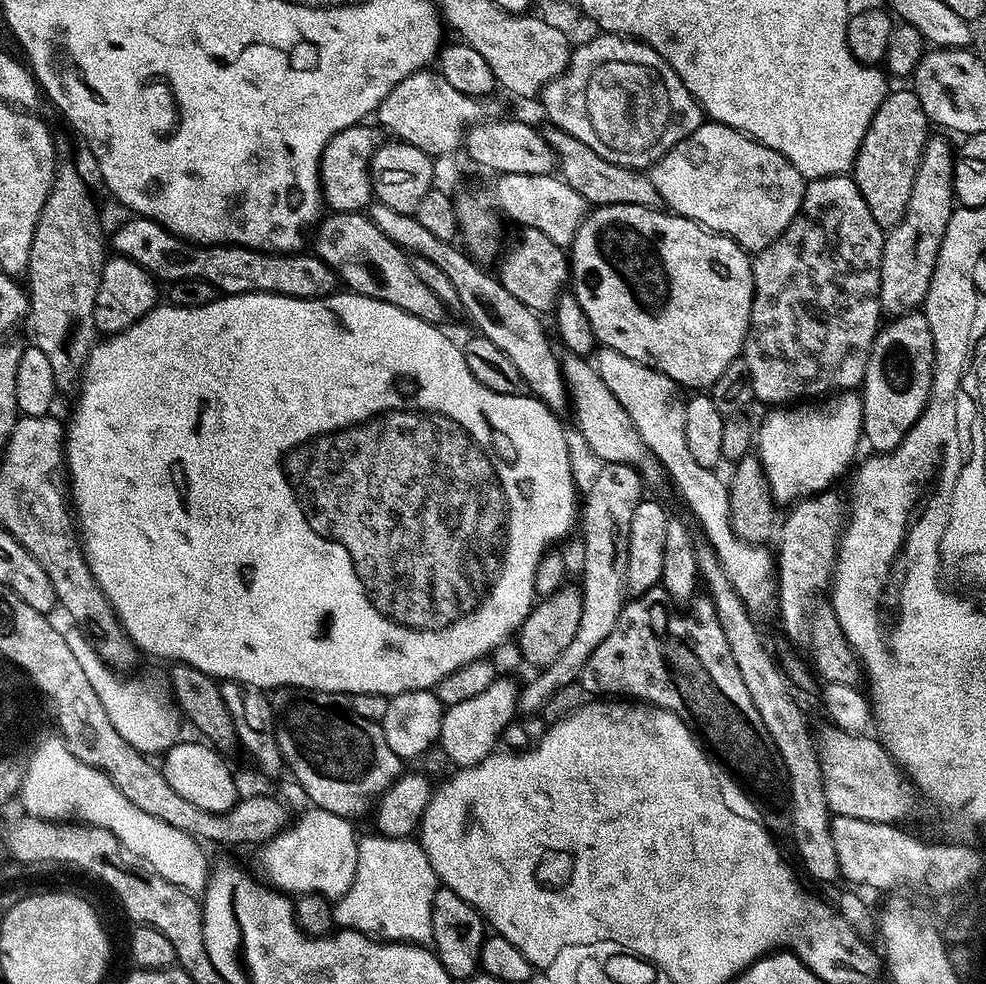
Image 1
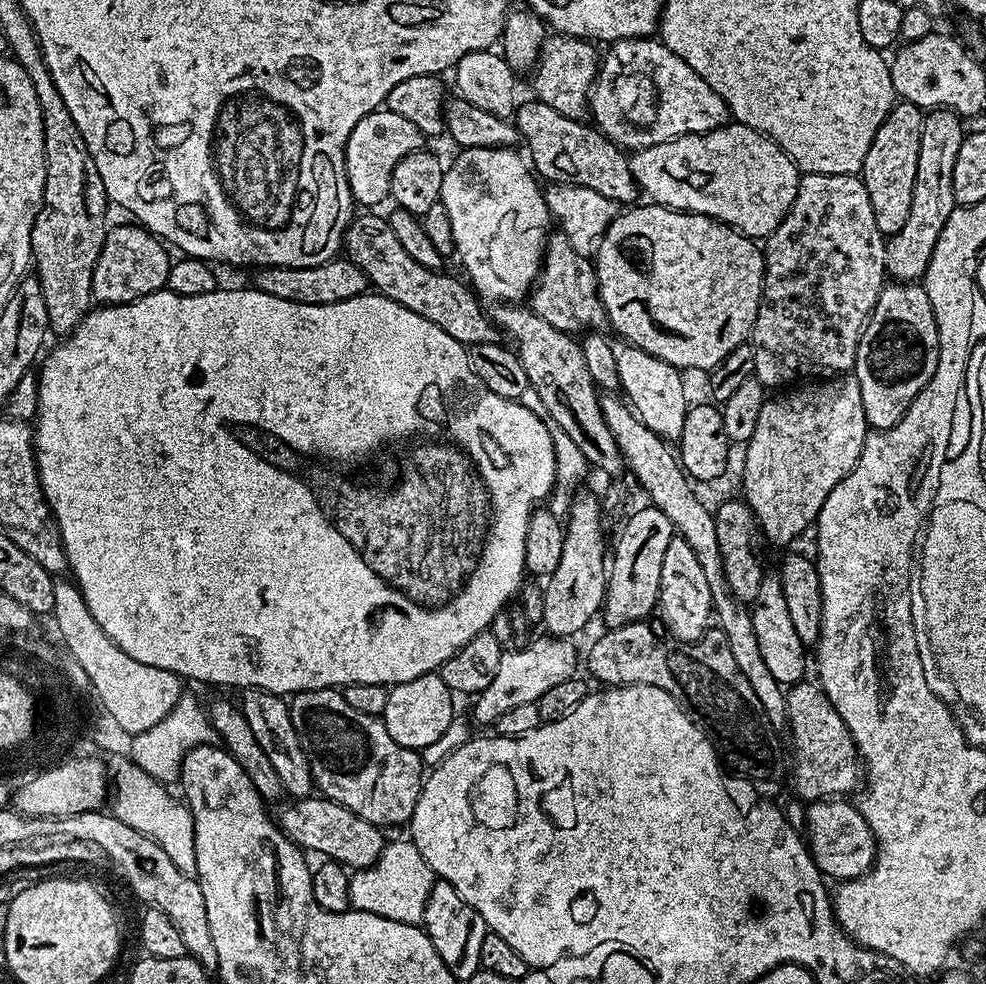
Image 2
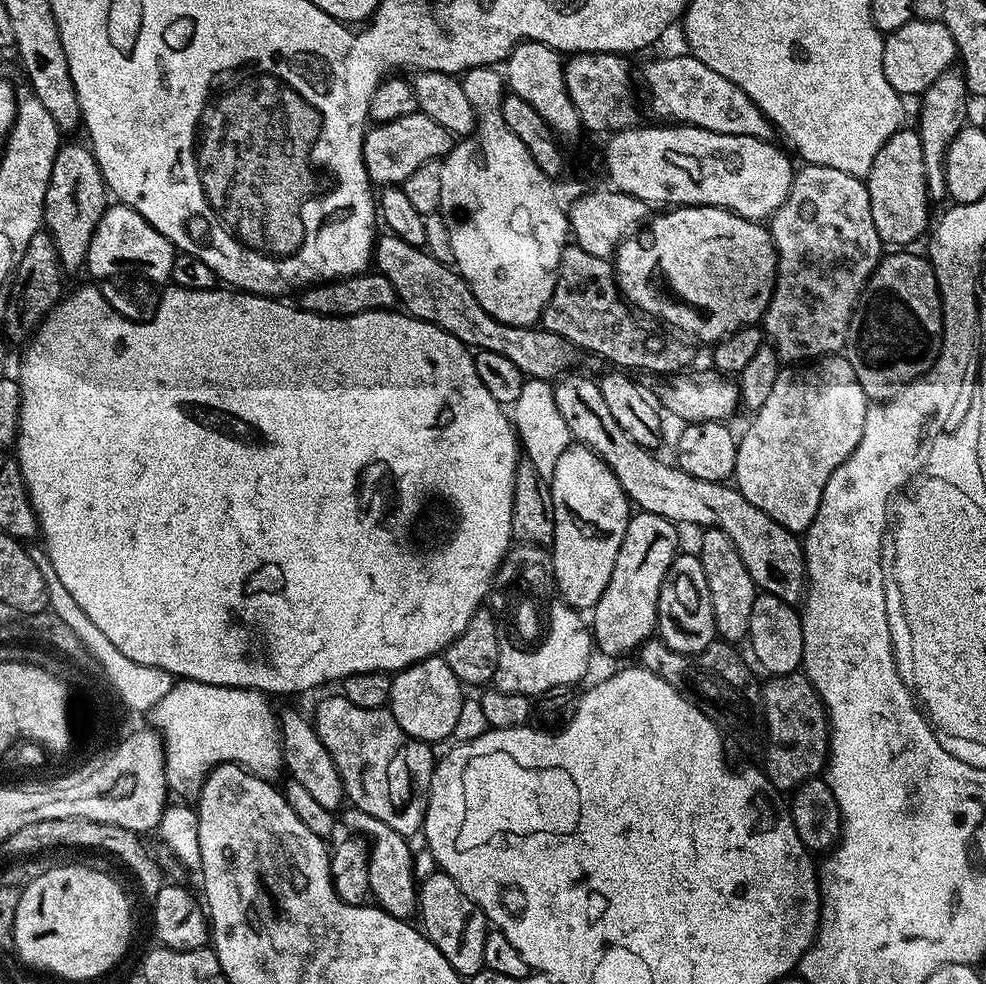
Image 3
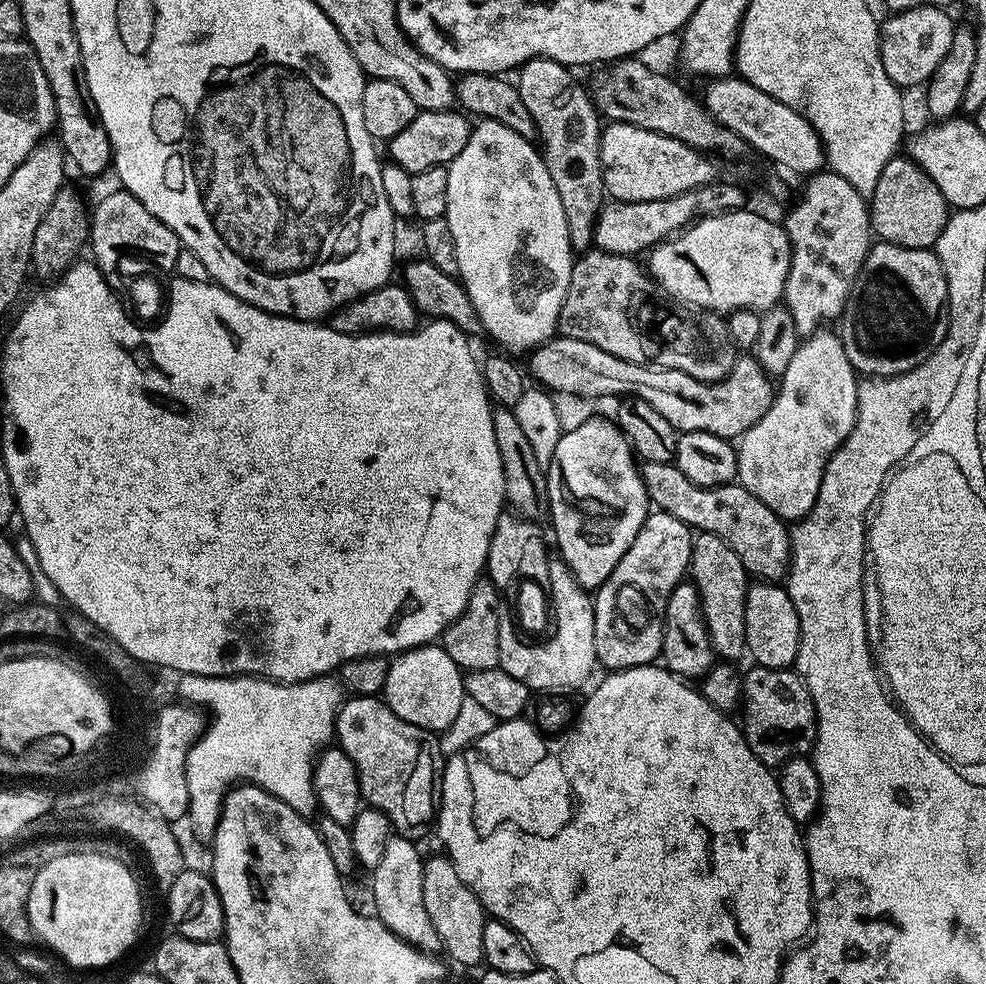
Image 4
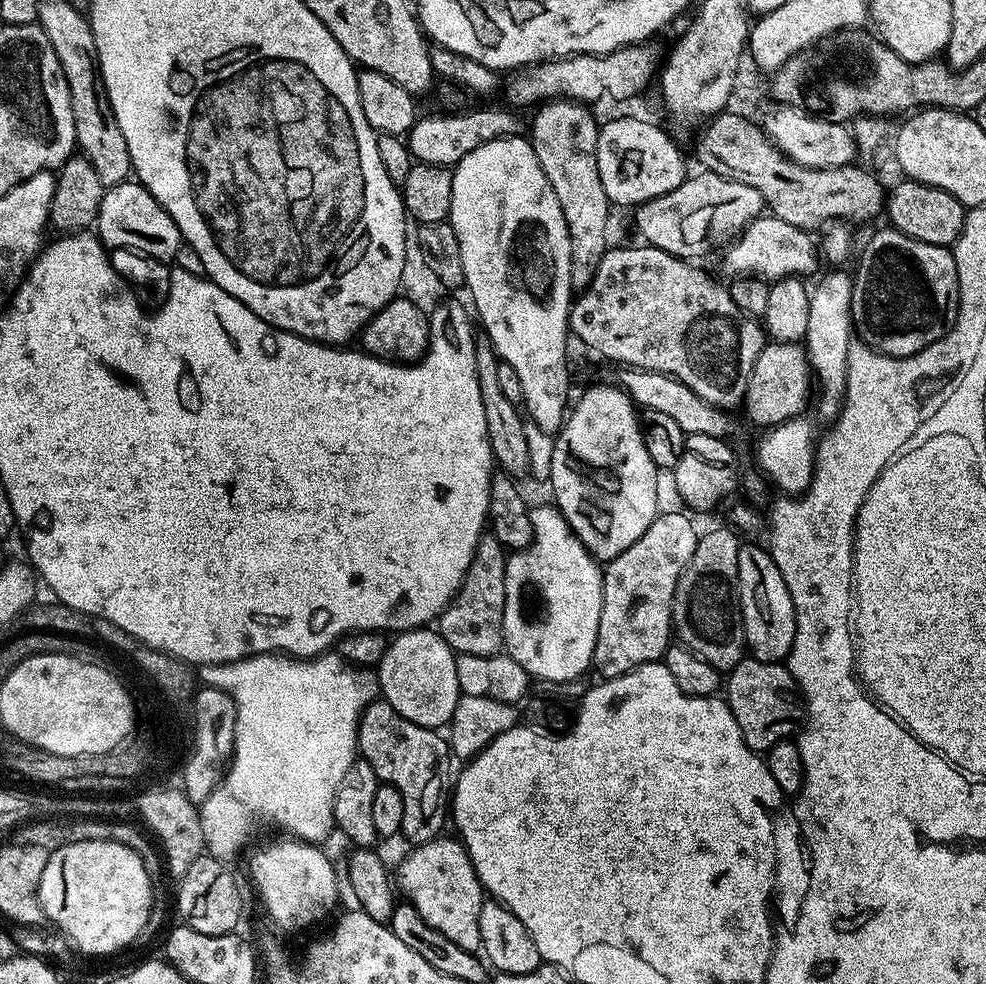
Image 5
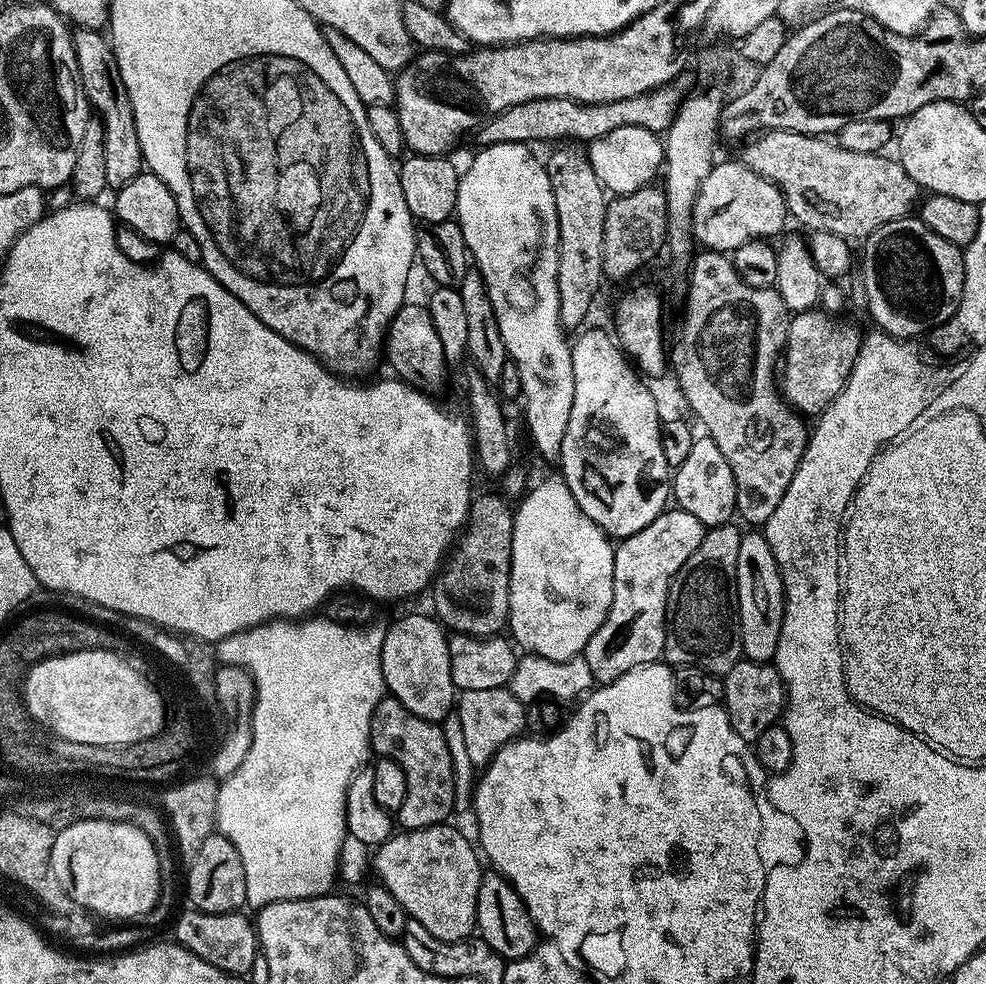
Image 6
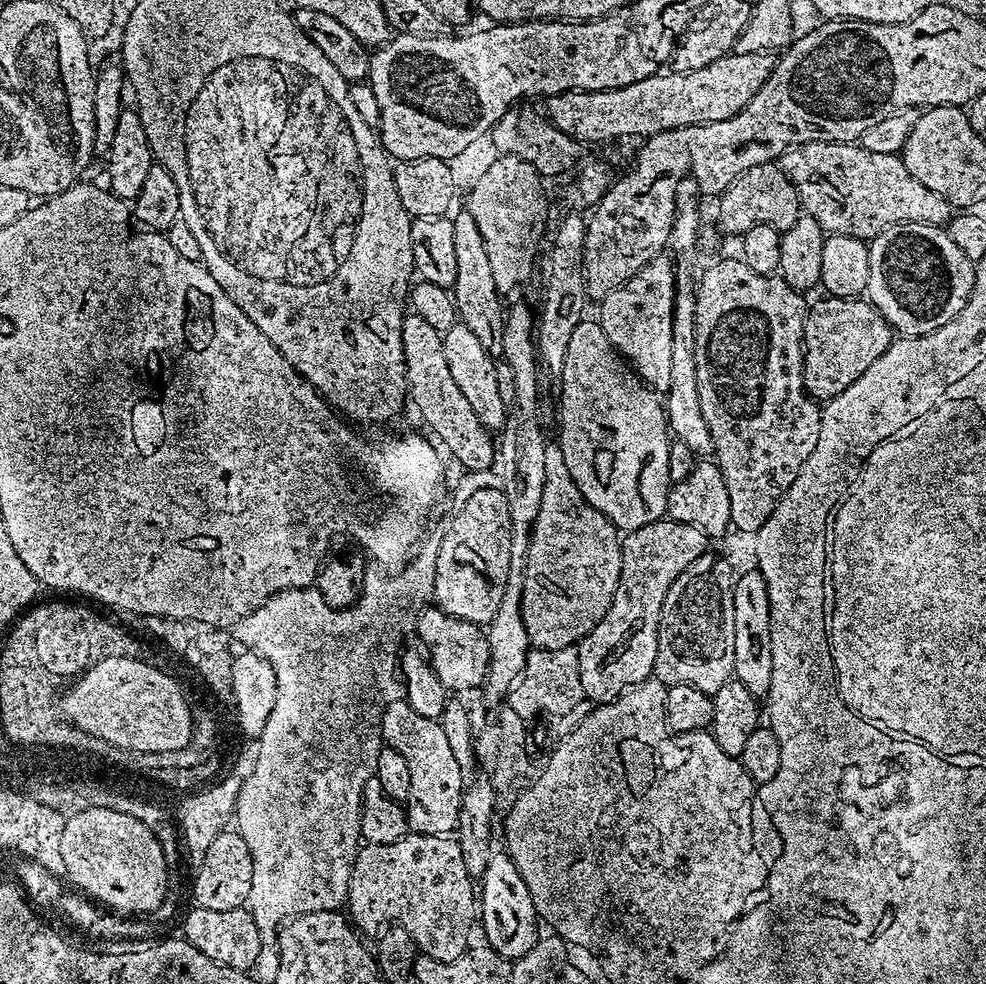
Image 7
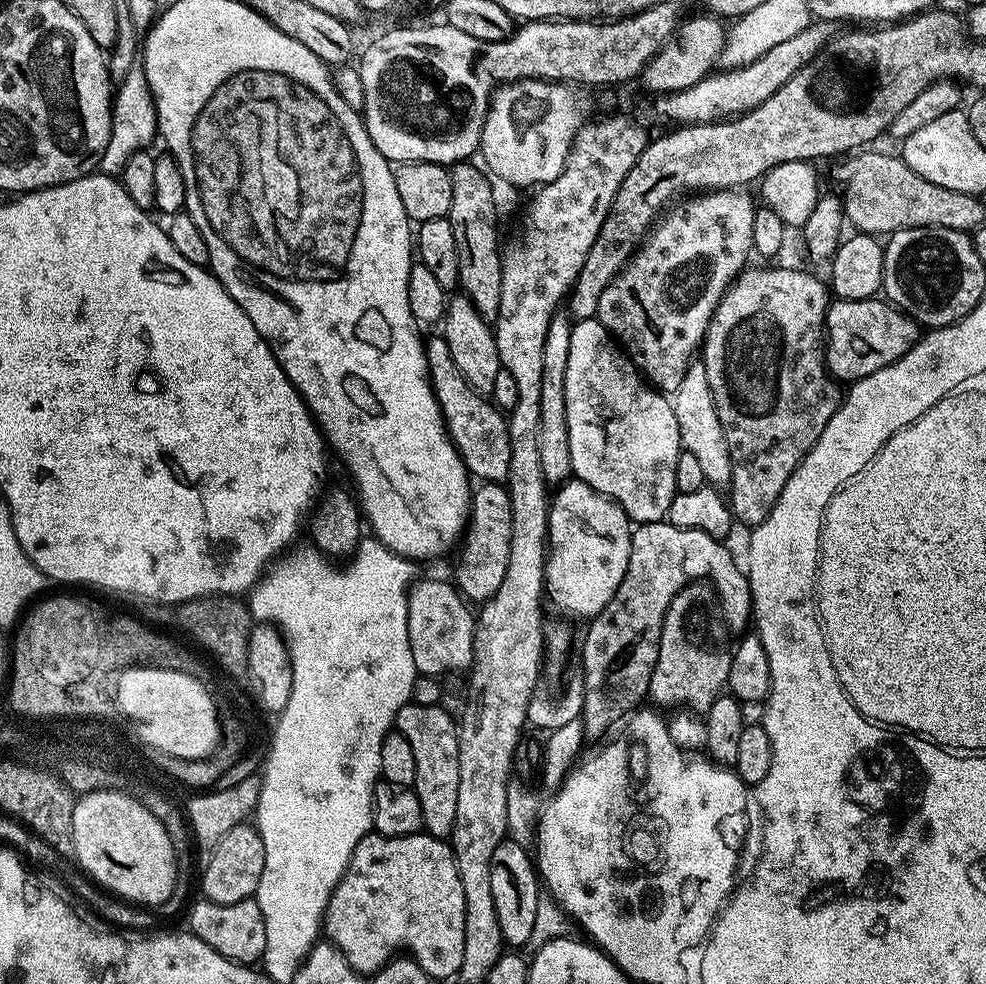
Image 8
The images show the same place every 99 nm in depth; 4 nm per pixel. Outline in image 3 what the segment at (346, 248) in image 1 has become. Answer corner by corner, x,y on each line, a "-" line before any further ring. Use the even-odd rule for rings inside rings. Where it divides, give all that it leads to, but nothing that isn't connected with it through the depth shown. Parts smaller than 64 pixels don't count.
391,234
381,235
374,245
374,268
387,278
390,286
394,286
399,307
412,319
438,326
451,339
462,342
465,349
503,354
510,358
510,362
514,362
514,366
518,366
518,370
524,372
525,377
552,382
565,375
571,369
568,367
576,360
576,345
558,334
546,331
543,326
519,328
506,322
498,322
498,318
486,314
486,310
482,310
478,298
474,298
470,286
460,277
455,267
438,262
438,258
431,256
424,248
410,246
410,242
402,242
402,238

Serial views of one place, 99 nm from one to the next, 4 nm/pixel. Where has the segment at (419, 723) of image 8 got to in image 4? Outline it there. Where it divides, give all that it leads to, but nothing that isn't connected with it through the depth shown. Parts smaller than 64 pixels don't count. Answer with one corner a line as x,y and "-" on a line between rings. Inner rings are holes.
353,695
348,699
336,712
334,740
354,762
363,803
386,813
399,835
426,835
438,815
442,755
437,733
398,718
380,696

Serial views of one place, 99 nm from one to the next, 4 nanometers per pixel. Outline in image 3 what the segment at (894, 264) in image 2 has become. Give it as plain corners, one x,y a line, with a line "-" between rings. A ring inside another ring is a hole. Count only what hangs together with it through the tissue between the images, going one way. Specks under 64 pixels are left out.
956,70
944,72
919,97
918,131
922,138
922,162
926,162
926,186
928,195
933,201
945,199
948,196
948,187
944,177
944,159
950,142
954,142
956,135
966,126
967,120
964,119
968,116
968,100
970,101
968,84
964,81
963,75

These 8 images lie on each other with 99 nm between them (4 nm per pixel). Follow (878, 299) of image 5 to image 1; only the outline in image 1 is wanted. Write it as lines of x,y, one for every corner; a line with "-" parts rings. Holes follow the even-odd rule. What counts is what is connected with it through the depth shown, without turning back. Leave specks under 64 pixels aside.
923,311
907,312
905,316
891,317
877,331
864,371
862,397
864,402
863,439
872,447
873,453
892,452
906,438
906,434
918,422
928,406
928,395
932,392
932,373
936,371
936,347
934,334
930,334
930,322

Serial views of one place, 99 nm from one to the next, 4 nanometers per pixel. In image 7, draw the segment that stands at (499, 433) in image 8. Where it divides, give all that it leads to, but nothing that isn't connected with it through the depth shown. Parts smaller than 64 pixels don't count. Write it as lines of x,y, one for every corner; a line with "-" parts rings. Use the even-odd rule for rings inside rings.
408,314
404,317
402,326
402,344
404,346
404,365
408,370
408,391
411,403
416,403
416,408
420,411
420,416
432,427
431,435
435,437
441,445
448,447
448,452
464,468
469,468
472,472
484,472
492,463
498,460
498,444
493,433
488,428
480,424
478,414
470,407
470,401
464,397
462,390
454,383
454,377
450,375
450,366
446,363
446,346
441,329
430,326
426,318
415,314

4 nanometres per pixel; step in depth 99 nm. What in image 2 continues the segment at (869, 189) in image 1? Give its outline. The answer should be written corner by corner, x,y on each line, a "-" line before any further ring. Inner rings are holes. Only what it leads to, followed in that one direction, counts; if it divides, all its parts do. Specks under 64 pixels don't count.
900,102
884,119
882,126
874,134
874,142
870,142
870,150
866,150
866,162
862,169
862,179
866,186
866,194
870,194
870,207
874,209
874,222
878,222
878,230
885,238
890,238
906,226
906,218
910,218
910,204
914,202
914,178
918,174
918,142
922,142
924,133
924,112
915,104

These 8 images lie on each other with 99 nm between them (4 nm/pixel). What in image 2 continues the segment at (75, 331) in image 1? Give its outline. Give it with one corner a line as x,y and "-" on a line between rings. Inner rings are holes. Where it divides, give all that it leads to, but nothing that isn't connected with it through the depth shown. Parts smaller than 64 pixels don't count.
37,71
32,81
38,94
38,106
42,106
46,138
44,203
32,227
32,254
40,270
38,276
44,289
51,331
68,334
88,313
94,300
94,266
104,245
110,201
106,186
102,186
102,174
98,174
98,166
94,166
94,158
90,158
86,138
82,138
74,118
70,118
70,110
66,110
66,102
62,102
62,94
58,94
51,73

